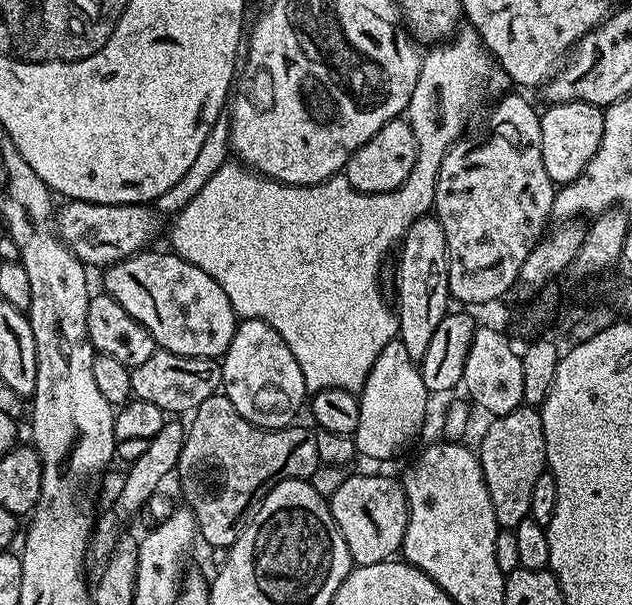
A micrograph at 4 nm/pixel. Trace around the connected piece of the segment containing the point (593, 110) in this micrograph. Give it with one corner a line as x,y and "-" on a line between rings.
557,102
542,111
541,124
541,160
549,180
556,184
566,184
577,180
585,172
585,164
593,160
601,144
605,128
604,111
588,102

